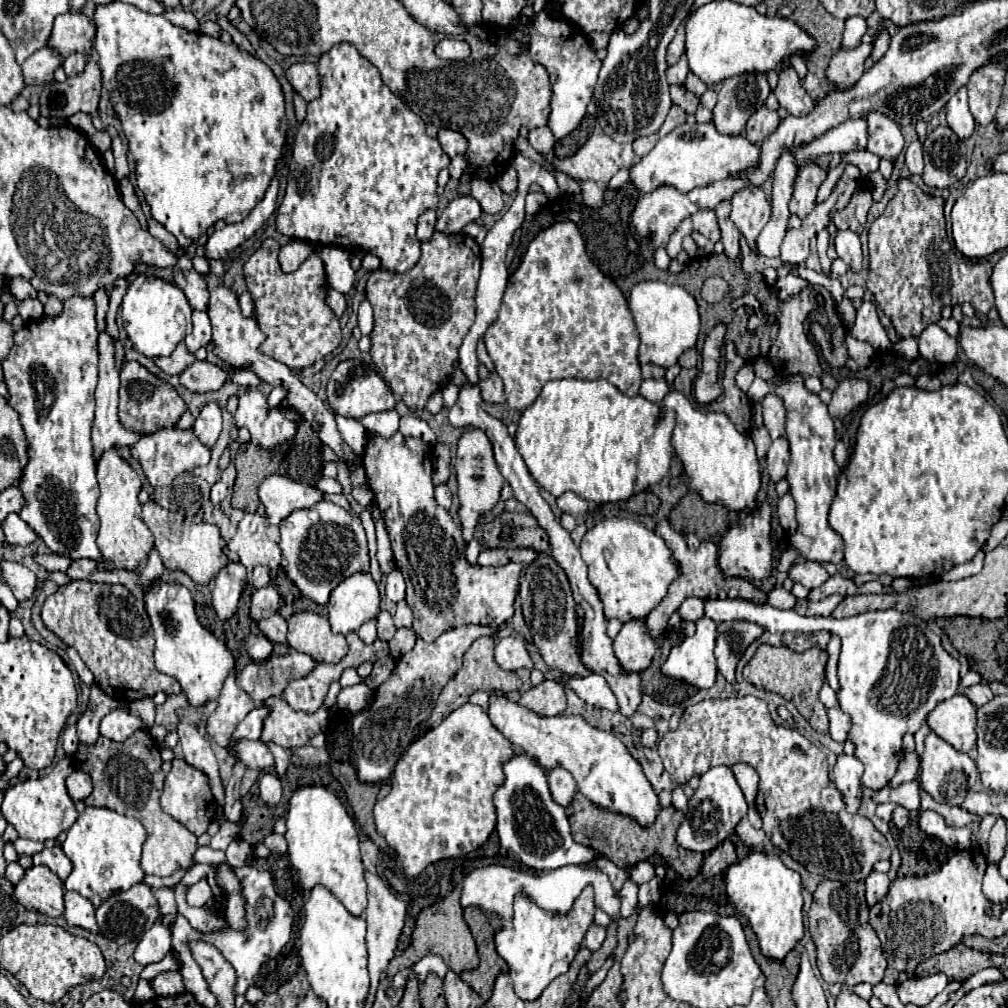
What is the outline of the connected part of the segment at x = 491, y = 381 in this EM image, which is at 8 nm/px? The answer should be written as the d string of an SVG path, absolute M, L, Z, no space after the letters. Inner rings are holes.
M491 372L491 376L487 380L481 380L479 390L481 390L481 398L489 404L503 404L505 402L503 382L497 372Z

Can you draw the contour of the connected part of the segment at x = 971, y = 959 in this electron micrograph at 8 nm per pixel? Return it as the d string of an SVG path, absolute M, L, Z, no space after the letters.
M957 944L955 948L927 958L919 968L915 970L917 976L931 976L937 972L943 972L949 976L949 980L967 980L975 972L983 968L1001 968L1005 956L999 954L983 954L975 952L973 948L967 948L965 944Z

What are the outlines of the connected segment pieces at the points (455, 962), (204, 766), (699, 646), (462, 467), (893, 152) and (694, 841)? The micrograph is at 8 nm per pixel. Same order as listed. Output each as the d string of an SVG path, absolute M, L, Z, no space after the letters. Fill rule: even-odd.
M457 886L445 900L421 910L421 914L417 916L417 922L415 922L411 946L401 956L391 960L389 972L395 974L395 972L399 972L403 968L409 968L427 954L441 956L443 962L449 966L449 970L453 970L455 974L461 974L465 970L473 970L473 968L479 966L475 940L473 940L473 936L471 936L471 932L469 932L469 928L467 928L467 924L463 920L463 908L459 904L459 892L461 892L461 886Z
M185 722L179 724L177 732L179 732L179 742L183 746L183 758L187 760L187 764L199 768L201 772L205 772L209 776L213 796L215 796L217 804L223 806L225 804L225 788L221 784L219 764L217 764L217 758L211 750L209 742L197 732L195 726L189 726Z
M701 618L697 622L697 632L685 638L681 644L673 646L667 662L663 664L663 674L685 680L697 688L711 688L717 676L717 664L713 656L717 638L717 624L711 618Z
M467 430L457 446L457 456L455 456L455 472L457 472L457 496L459 496L459 520L461 520L461 530L463 530L463 538L469 542L475 534L475 528L479 524L479 520L495 508L495 504L499 502L501 496L501 488L505 484L495 458L493 458L493 448L491 442L487 438L487 434L483 430Z
M871 112L871 116L867 116L867 122L869 122L867 150L895 164L897 156L905 146L899 126L881 112Z
M715 766L701 776L699 788L689 800L689 812L677 830L677 842L687 850L707 854L709 850L719 846L729 834L733 834L735 826L745 814L747 814L747 802L731 768Z

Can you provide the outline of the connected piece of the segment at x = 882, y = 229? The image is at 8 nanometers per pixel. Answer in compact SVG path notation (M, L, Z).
M909 178L897 180L897 194L889 200L883 216L879 216L869 228L869 276L867 288L873 292L877 306L891 318L895 332L901 338L917 338L931 322L939 322L941 310L945 306L955 306L969 302L977 312L987 314L993 306L993 292L991 292L991 264L973 264L961 266L961 254L953 250L947 232L945 232L945 218L943 218L943 198L925 194L917 184Z

